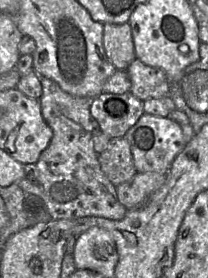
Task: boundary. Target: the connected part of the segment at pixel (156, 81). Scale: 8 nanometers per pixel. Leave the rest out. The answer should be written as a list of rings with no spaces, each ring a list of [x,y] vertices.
[[[135,58],[126,72],[131,83],[130,92],[140,101],[169,96],[169,81],[160,68],[145,65]]]

